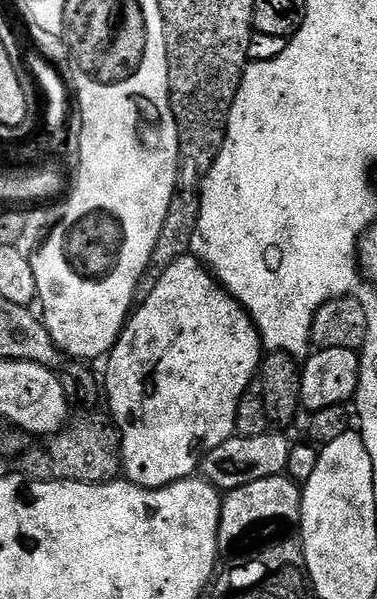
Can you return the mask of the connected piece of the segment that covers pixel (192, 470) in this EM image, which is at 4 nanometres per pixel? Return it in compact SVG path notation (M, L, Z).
M185 256L174 260L166 272L154 284L149 294L143 295L142 301L133 309L129 319L124 324L124 330L120 338L107 355L108 371L102 376L102 390L108 393L108 410L120 440L120 460L122 474L127 481L147 490L157 490L163 486L169 486L175 482L181 482L183 478L193 477L199 471L200 463L204 461L204 455L214 448L226 444L236 434L235 413L238 412L239 398L253 385L257 377L262 359L262 343L260 332L256 328L252 317L247 314L240 303L212 277L208 267L195 256Z

